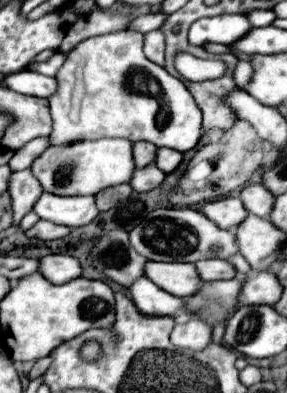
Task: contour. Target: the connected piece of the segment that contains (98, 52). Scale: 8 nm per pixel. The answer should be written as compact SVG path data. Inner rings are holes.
M115 32L101 34L95 38L83 40L75 46L57 74L59 90L49 98L51 116L53 116L53 132L49 136L51 144L69 144L77 140L97 140L105 136L127 138L131 142L147 140L155 146L173 148L179 152L187 152L197 146L201 138L201 112L195 104L187 86L171 76L163 66L151 62L143 54L143 34L139 32Z

